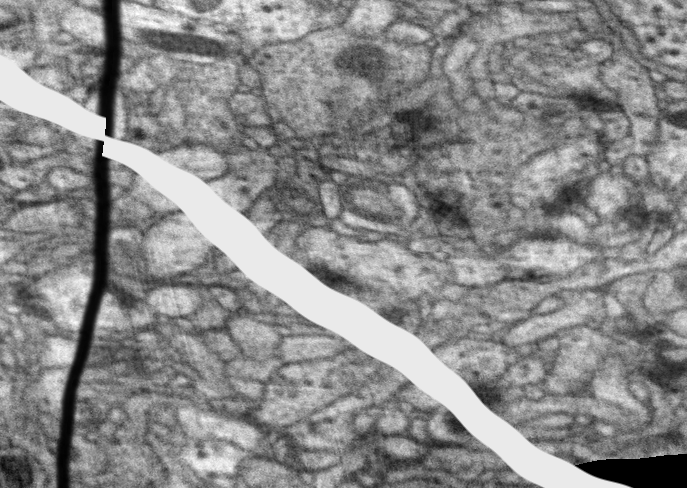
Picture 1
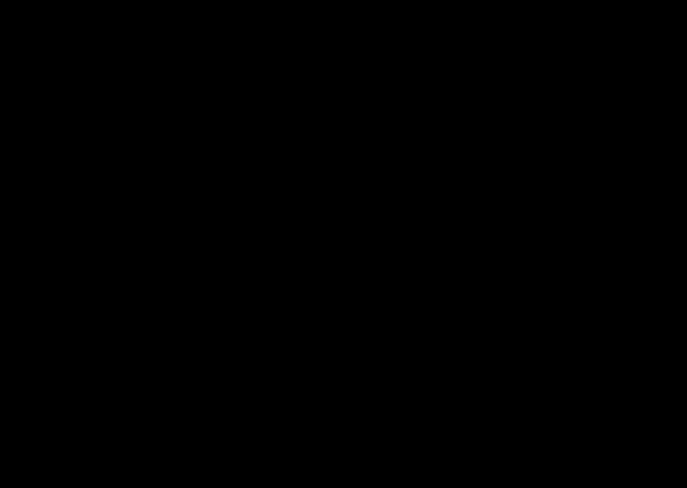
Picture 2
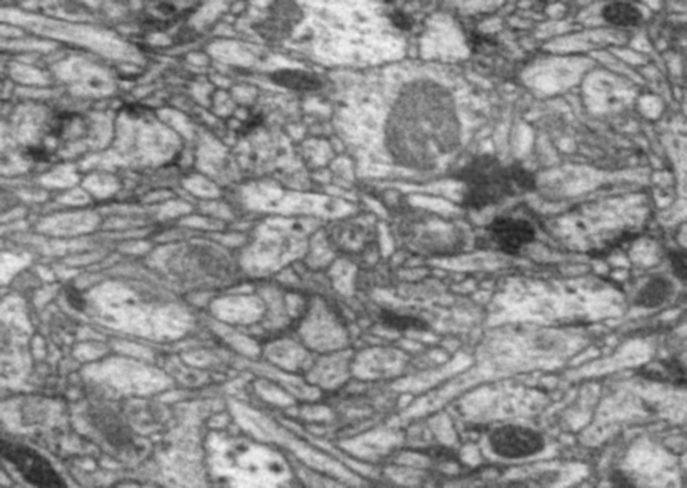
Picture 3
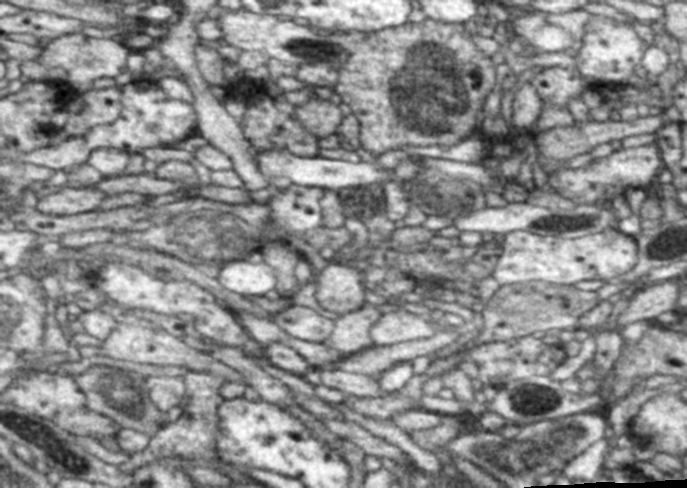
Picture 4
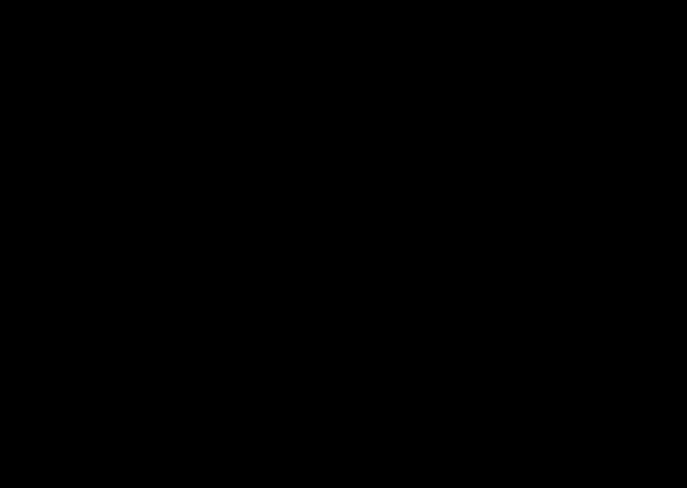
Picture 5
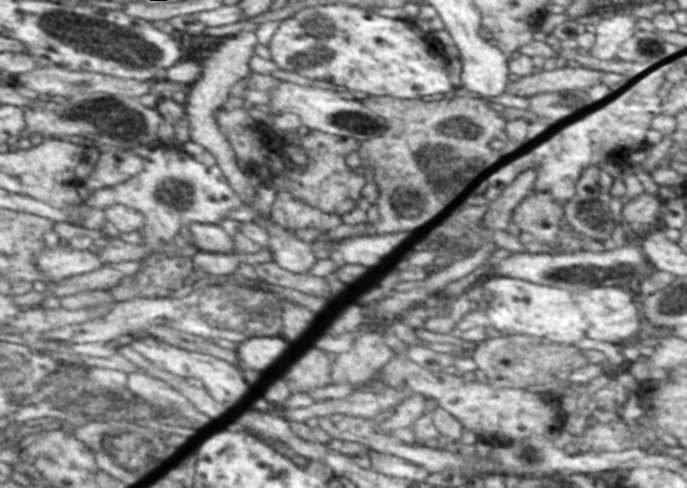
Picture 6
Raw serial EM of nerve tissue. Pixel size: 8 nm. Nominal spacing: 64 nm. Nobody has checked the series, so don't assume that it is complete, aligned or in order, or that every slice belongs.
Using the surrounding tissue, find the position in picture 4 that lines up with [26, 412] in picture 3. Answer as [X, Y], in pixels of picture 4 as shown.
[45, 391]

